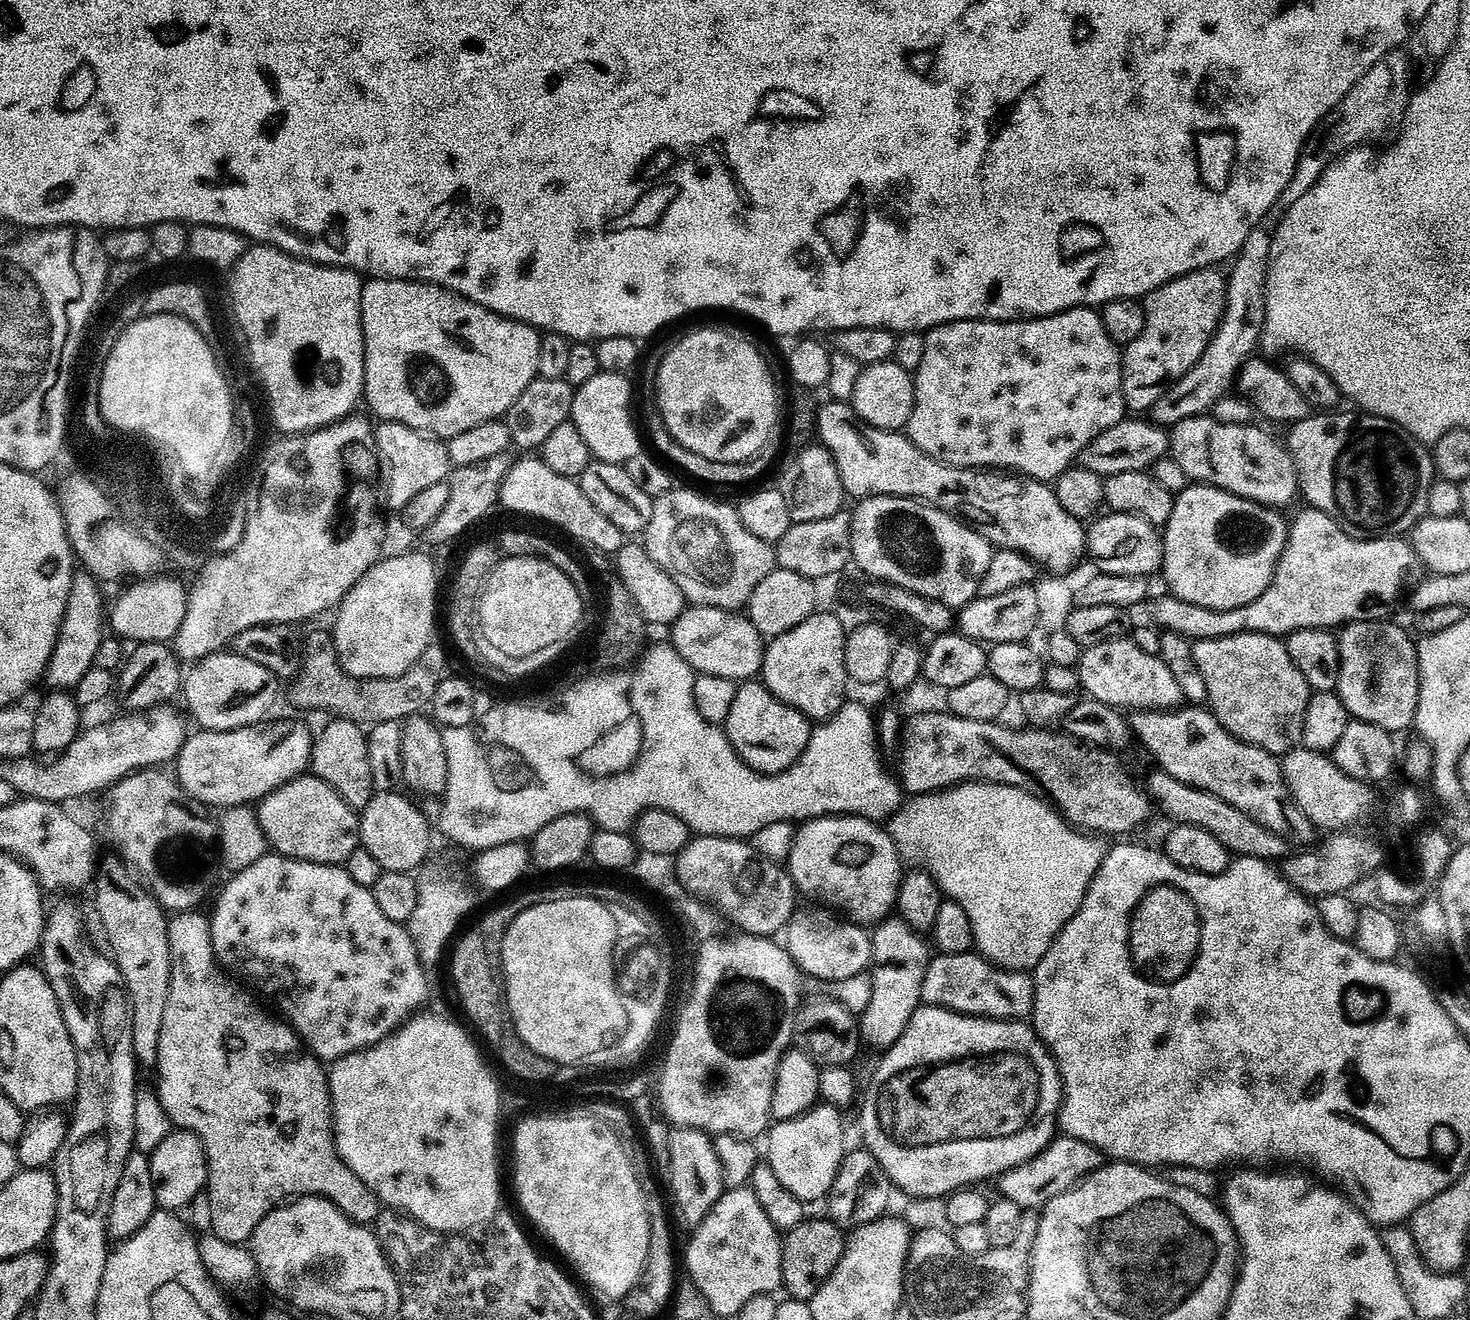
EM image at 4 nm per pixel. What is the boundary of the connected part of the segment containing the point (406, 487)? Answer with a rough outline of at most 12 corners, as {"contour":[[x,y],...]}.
{"contour":[[424,434],[377,435],[388,502],[401,510],[446,482],[447,445]]}

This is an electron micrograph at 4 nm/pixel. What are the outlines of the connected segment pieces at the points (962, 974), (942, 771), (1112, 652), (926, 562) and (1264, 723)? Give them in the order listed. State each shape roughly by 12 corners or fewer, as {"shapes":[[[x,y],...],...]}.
{"shapes":[[[937,955],[922,1001],[986,1020],[1031,1017],[1028,972]],[[924,712],[902,732],[909,797],[996,782],[989,725]],[[1128,638],[1087,649],[1079,687],[1132,712],[1184,700],[1160,657]],[[918,500],[855,505],[852,559],[953,610],[980,595],[993,545]],[[1283,639],[1193,643],[1207,707],[1277,758],[1314,693]]]}

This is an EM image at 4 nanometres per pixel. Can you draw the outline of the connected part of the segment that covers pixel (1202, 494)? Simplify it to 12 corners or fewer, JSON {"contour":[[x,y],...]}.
{"contour":[[1189,486],[1162,532],[1182,602],[1250,606],[1276,577],[1289,521]]}

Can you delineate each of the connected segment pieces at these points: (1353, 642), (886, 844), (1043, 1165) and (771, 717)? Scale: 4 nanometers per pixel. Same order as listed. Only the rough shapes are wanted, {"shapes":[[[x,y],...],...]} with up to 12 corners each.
{"shapes":[[[1396,624],[1339,629],[1352,720],[1416,723],[1420,654]],[[862,816],[801,823],[801,897],[861,926],[893,915],[902,853]],[[1061,1135],[1000,1176],[1003,1199],[1031,1210],[1071,1192],[1105,1163]],[[762,682],[737,687],[722,727],[764,776],[795,766],[814,731]]]}

